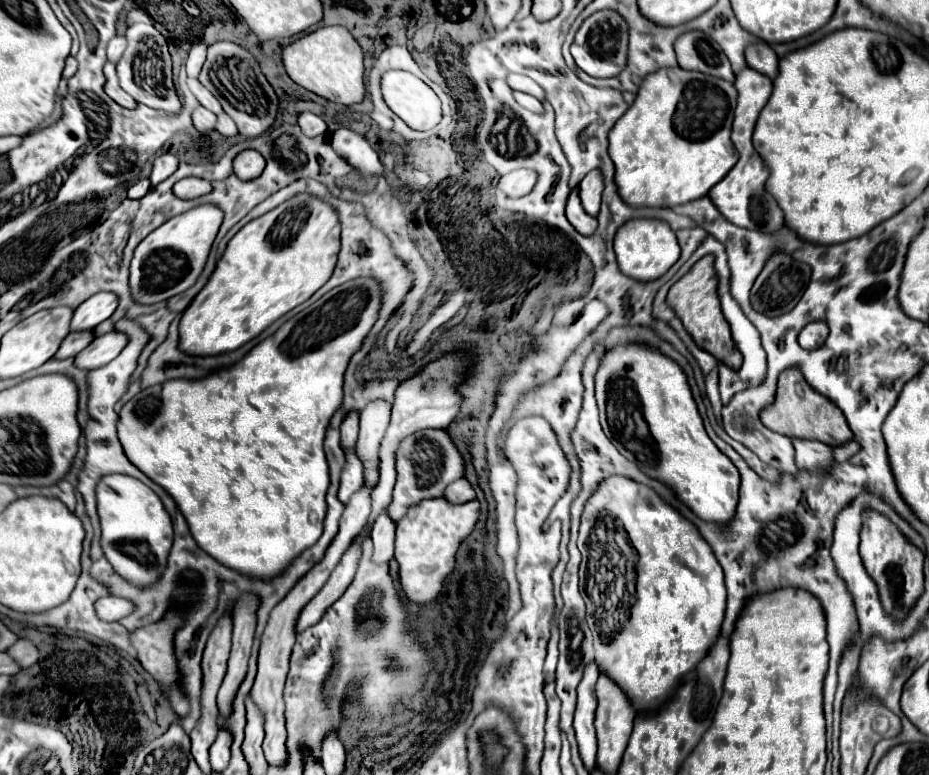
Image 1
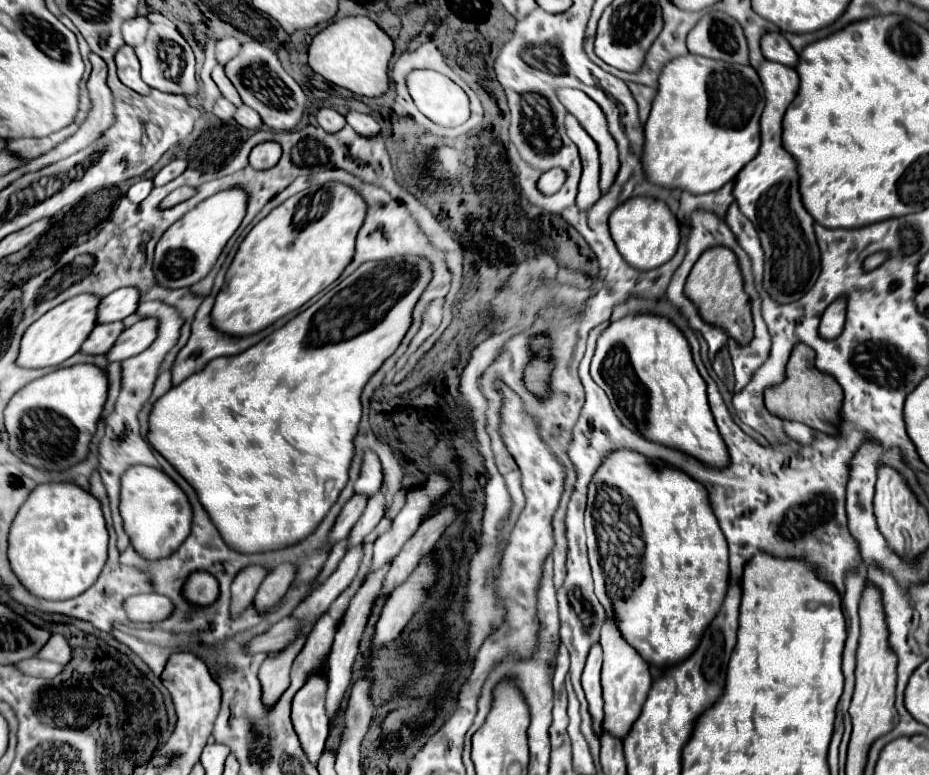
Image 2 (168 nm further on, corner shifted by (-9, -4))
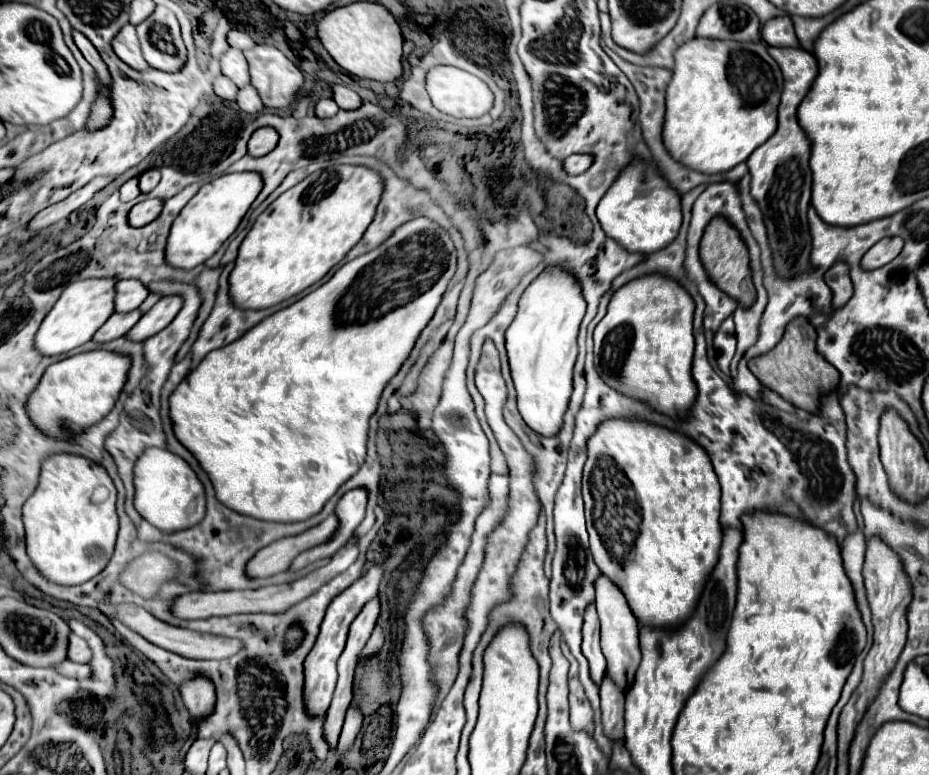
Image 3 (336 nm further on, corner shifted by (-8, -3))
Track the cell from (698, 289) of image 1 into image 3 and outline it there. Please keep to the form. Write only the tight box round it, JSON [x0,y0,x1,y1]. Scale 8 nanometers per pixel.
[699,216,755,306]

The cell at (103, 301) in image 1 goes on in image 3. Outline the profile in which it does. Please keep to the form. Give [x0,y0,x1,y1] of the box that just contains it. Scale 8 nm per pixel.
[115,280,149,312]

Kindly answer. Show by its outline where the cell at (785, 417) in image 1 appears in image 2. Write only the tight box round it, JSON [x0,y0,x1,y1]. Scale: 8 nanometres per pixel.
[764,345,842,437]

